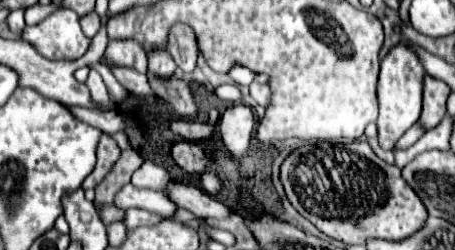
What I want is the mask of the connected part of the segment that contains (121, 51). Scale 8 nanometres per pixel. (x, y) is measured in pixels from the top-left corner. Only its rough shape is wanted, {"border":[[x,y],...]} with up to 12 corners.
{"border":[[133,40],[109,44],[101,64],[147,72],[147,54]]}

